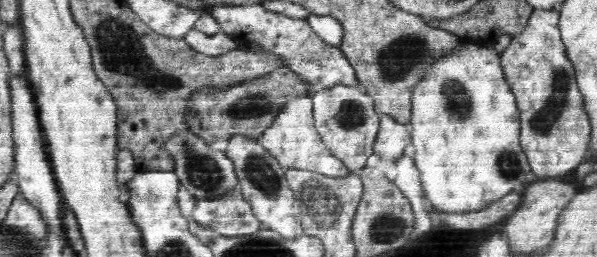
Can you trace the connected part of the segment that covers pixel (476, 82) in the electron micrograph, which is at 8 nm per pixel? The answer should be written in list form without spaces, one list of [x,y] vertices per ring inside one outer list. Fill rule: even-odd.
[[[457,38],[457,45],[443,51],[443,55],[439,55],[439,59],[435,59],[433,63],[429,63],[423,69],[423,75],[417,79],[417,83],[411,87],[411,114],[410,124],[401,124],[391,115],[382,113],[380,115],[380,131],[375,143],[375,154],[384,156],[391,160],[396,160],[399,155],[404,153],[405,147],[412,143],[414,148],[413,159],[415,169],[419,172],[420,184],[424,191],[425,197],[441,211],[471,211],[475,209],[483,209],[487,207],[491,201],[507,195],[509,191],[515,189],[523,189],[525,185],[531,183],[531,179],[535,179],[535,173],[531,169],[528,157],[521,148],[521,115],[517,105],[517,98],[511,89],[510,83],[507,81],[503,66],[501,63],[501,54],[493,46],[493,41],[486,41],[484,38],[479,39],[462,39]]]

